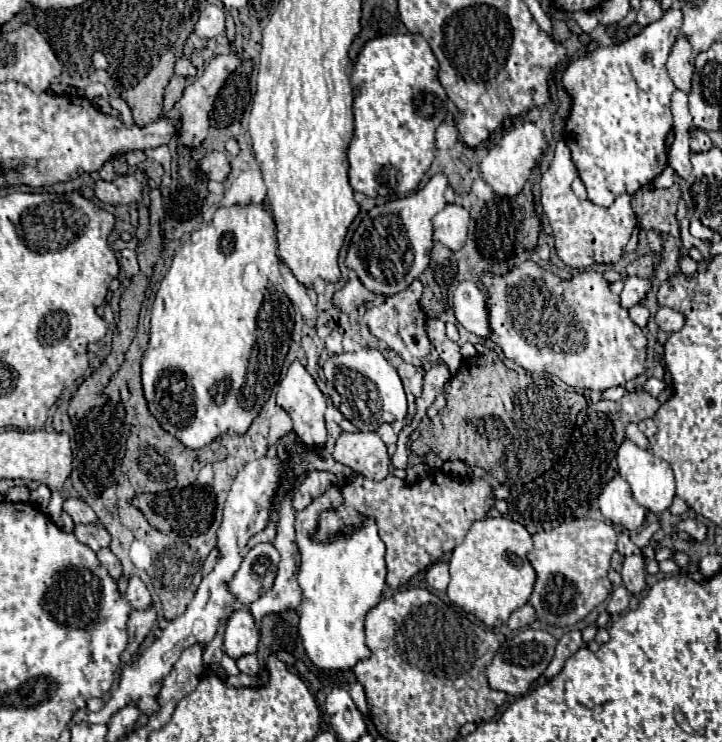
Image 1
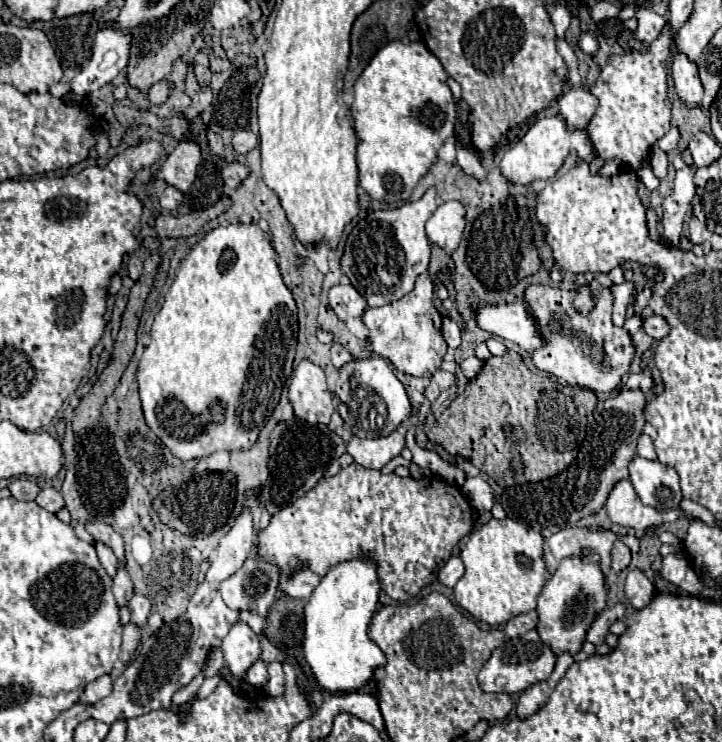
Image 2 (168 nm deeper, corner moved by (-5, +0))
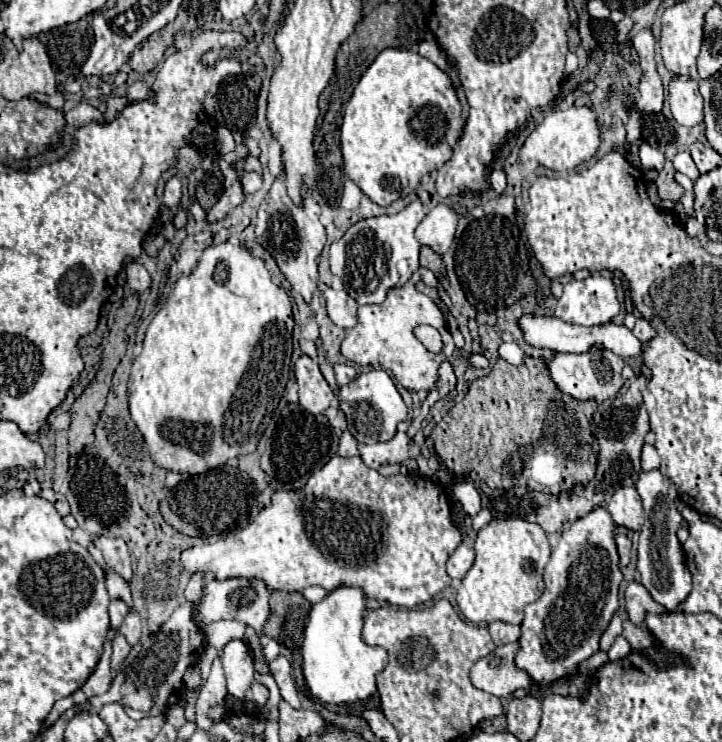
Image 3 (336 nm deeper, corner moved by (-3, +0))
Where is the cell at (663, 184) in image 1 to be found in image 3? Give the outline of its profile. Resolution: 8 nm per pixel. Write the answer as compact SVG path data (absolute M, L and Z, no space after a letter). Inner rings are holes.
M679 152L673 159L673 165L676 171L684 173L692 181L696 181L700 173L689 152Z

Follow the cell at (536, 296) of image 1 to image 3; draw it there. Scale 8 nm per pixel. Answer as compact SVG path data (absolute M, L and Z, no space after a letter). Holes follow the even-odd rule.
M594 345L590 351L580 353L580 355L554 355L552 361L548 363L548 369L550 369L552 381L558 385L558 389L562 393L568 393L582 401L596 399L598 403L602 403L604 399L610 399L620 391L620 387L624 383L620 377L624 365L626 363L620 355Z

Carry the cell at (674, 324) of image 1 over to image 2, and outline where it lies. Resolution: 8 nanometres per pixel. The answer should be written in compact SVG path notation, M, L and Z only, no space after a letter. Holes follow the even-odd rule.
M652 315L652 317L644 319L644 321L642 321L642 329L644 329L652 339L656 339L656 341L664 339L664 337L668 335L668 331L670 331L666 319L660 317L660 315Z

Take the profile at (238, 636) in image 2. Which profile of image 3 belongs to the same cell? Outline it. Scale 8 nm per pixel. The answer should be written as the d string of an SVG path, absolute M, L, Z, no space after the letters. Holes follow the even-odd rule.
M232 639L222 651L222 665L228 681L228 693L236 699L246 699L246 691L254 681L254 659L242 639Z

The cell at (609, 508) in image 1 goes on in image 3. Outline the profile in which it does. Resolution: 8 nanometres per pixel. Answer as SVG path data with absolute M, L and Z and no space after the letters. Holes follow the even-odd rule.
M622 487L608 499L608 513L612 515L612 521L620 527L628 529L640 529L644 521L644 509L638 497L638 491L634 487Z

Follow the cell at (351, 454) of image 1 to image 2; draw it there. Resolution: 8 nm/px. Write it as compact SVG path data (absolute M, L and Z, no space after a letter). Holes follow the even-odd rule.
M398 431L380 439L352 437L352 441L346 443L346 451L354 457L354 461L368 469L382 469L390 459L398 457L404 447L404 435L400 435Z

